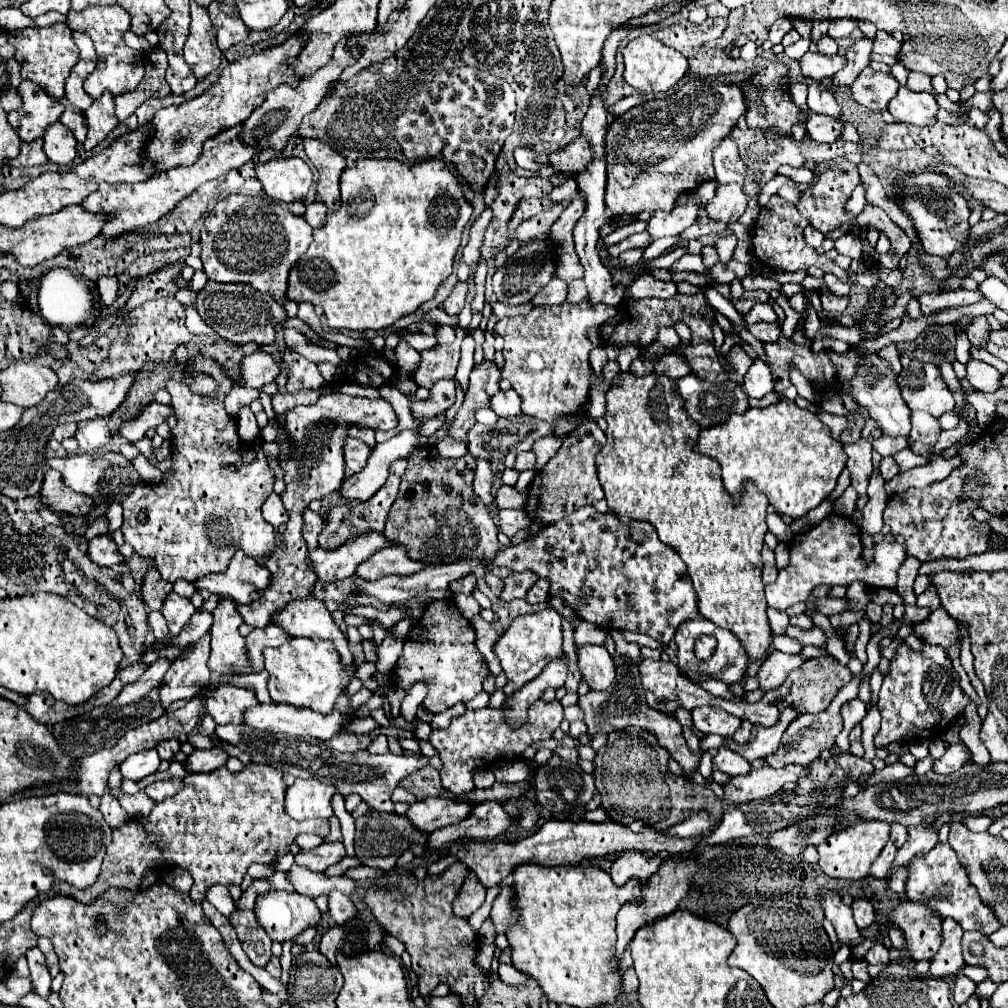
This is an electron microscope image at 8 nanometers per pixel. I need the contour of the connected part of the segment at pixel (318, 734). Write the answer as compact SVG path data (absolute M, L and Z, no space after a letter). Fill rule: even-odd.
M257 704L243 712L243 724L263 732L283 732L291 736L313 736L319 740L329 740L335 736L343 724L349 722L345 714L339 712L313 712L313 710L293 710L285 704Z

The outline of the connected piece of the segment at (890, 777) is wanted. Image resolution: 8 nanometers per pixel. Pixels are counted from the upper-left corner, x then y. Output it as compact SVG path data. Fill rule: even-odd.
M895 762L895 764L885 766L885 768L879 770L879 772L873 772L873 776L871 776L871 780L867 782L867 786L877 784L877 782L885 782L885 784L887 784L887 782L899 782L899 780L911 776L911 774L913 774L913 768L909 768L909 766L901 764L901 762Z

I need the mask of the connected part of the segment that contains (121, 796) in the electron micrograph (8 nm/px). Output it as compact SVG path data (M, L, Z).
M109 790L121 804L121 808L131 816L131 818L143 818L147 816L153 806L157 804L153 798L149 798L143 790L141 794L125 794L123 790Z

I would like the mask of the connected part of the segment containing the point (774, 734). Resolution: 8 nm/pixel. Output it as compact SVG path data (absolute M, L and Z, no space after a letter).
M783 710L779 722L773 728L753 728L751 730L751 738L747 744L739 746L735 744L731 738L725 738L723 746L731 748L735 752L739 752L747 762L753 762L757 758L767 758L769 754L773 754L779 746L779 740L785 732L785 728L797 718L797 710Z

